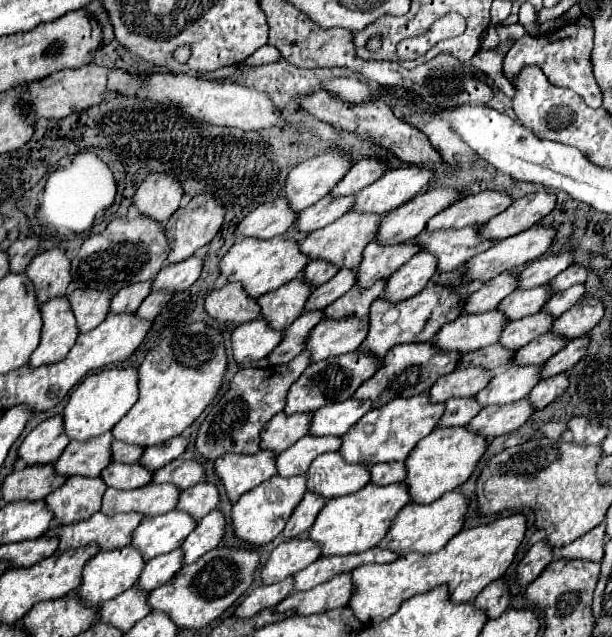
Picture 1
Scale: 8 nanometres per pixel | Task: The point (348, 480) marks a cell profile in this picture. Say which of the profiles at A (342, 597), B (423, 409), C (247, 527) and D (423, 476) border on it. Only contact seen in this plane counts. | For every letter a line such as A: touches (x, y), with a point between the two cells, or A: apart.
A: apart
B: touches (351, 462)
C: touches (306, 482)
D: apart

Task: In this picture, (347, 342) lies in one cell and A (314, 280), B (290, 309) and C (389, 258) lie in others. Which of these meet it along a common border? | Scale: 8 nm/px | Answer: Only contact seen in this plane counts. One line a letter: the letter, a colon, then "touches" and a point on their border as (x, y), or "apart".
A: apart
B: apart
C: apart

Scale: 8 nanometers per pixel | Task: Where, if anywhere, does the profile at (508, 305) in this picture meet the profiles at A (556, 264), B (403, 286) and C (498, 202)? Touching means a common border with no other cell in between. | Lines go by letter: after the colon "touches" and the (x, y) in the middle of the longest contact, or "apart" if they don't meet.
A: touches (530, 288)
B: apart
C: apart

